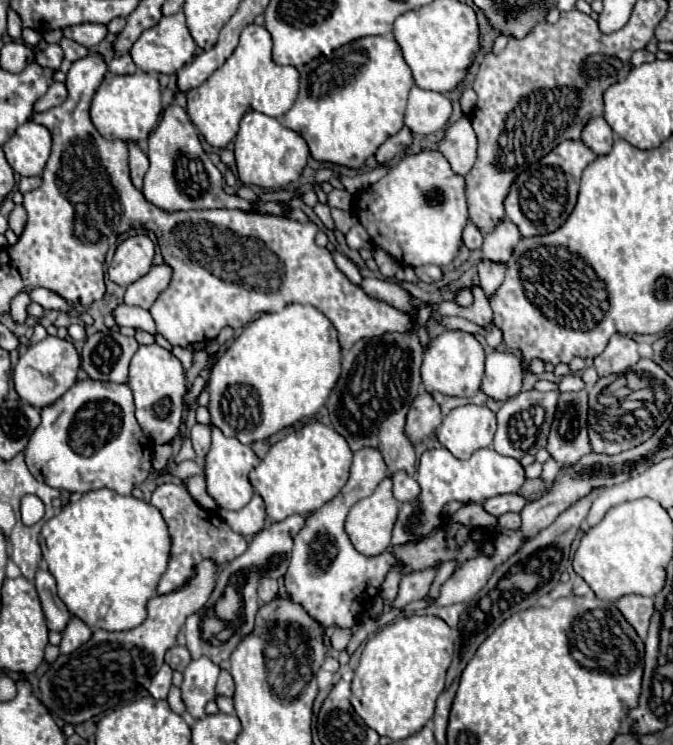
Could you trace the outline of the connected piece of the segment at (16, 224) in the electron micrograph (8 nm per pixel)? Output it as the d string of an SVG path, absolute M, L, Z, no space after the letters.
M17 204L13 208L13 212L9 214L9 228L19 236L23 232L23 228L25 228L25 222L27 222L27 212L25 212L23 204Z

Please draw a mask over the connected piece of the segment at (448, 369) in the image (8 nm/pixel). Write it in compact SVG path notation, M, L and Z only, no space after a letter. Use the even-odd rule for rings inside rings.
M447 330L441 336L433 338L429 344L429 350L425 352L423 364L421 364L421 380L425 392L441 392L447 396L461 396L471 398L481 388L483 378L483 362L485 354L481 344L467 332L461 330Z

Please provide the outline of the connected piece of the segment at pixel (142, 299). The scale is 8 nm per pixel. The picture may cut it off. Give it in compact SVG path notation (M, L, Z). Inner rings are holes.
M167 264L153 266L143 278L129 284L125 290L125 304L127 306L141 306L145 310L157 300L157 296L167 288L171 276L171 268Z

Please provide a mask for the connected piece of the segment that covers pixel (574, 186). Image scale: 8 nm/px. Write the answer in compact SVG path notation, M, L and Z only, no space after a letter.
M565 140L537 164L531 164L527 170L517 174L505 198L505 212L509 220L517 224L521 236L539 236L553 232L567 220L577 202L581 172L595 158L597 154L581 140Z

